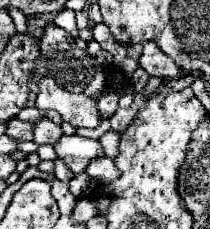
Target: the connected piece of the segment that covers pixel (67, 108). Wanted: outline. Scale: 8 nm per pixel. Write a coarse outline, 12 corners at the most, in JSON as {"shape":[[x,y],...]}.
{"shape":[[42,77],[36,107],[74,127],[98,127],[98,95],[74,95]]}

